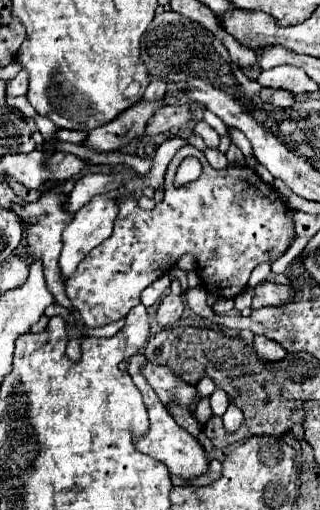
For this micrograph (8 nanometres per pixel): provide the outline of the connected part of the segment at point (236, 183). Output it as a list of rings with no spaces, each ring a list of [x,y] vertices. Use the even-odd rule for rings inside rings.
[[[193,145],[181,147],[169,163],[165,173],[165,197],[153,211],[143,211],[135,201],[123,199],[119,203],[119,215],[115,219],[115,229],[109,239],[105,239],[99,247],[95,247],[75,269],[75,273],[67,279],[67,297],[73,307],[79,311],[83,323],[87,327],[103,327],[107,323],[123,319],[135,305],[141,303],[141,291],[151,285],[155,279],[165,275],[181,255],[195,255],[199,277],[203,281],[203,289],[217,297],[237,297],[247,287],[251,271],[263,261],[275,261],[281,257],[295,239],[293,221],[287,215],[287,207],[277,191],[273,191],[267,183],[263,183],[249,167],[229,165],[223,171],[213,169],[205,155]],[[185,157],[197,157],[203,165],[203,173],[197,181],[173,187],[173,179],[177,167]]]

